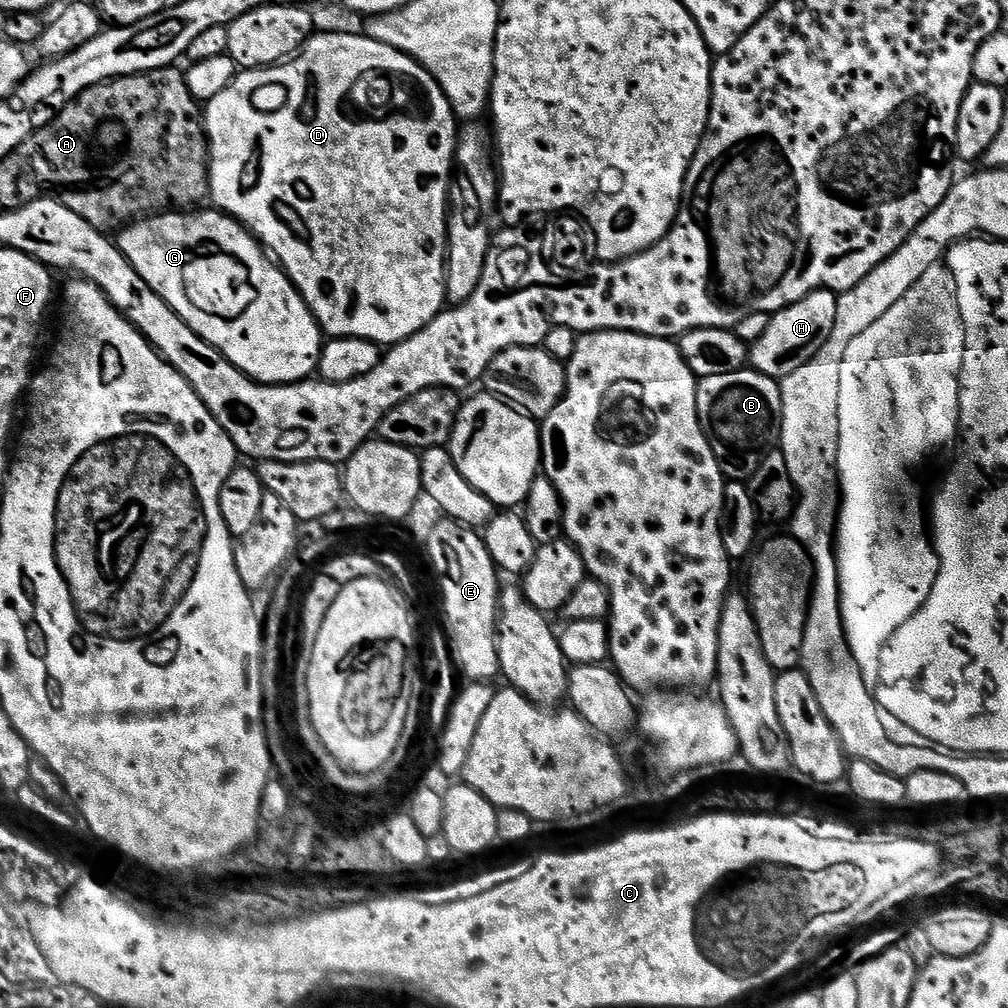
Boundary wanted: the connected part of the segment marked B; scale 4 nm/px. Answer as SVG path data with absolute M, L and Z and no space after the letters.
M748 366L734 374L699 377L696 397L700 425L712 443L716 459L724 463L724 474L729 481L749 480L756 465L777 447L784 413L780 383Z

